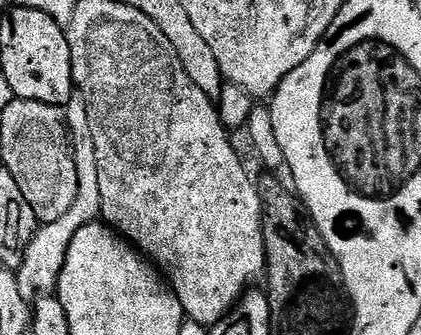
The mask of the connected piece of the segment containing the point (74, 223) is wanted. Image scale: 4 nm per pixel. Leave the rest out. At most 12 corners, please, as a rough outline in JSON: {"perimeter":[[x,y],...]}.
{"perimeter":[[64,105],[76,202],[41,225],[16,269],[20,290],[57,289],[76,230],[101,217],[100,166],[88,106]]}

